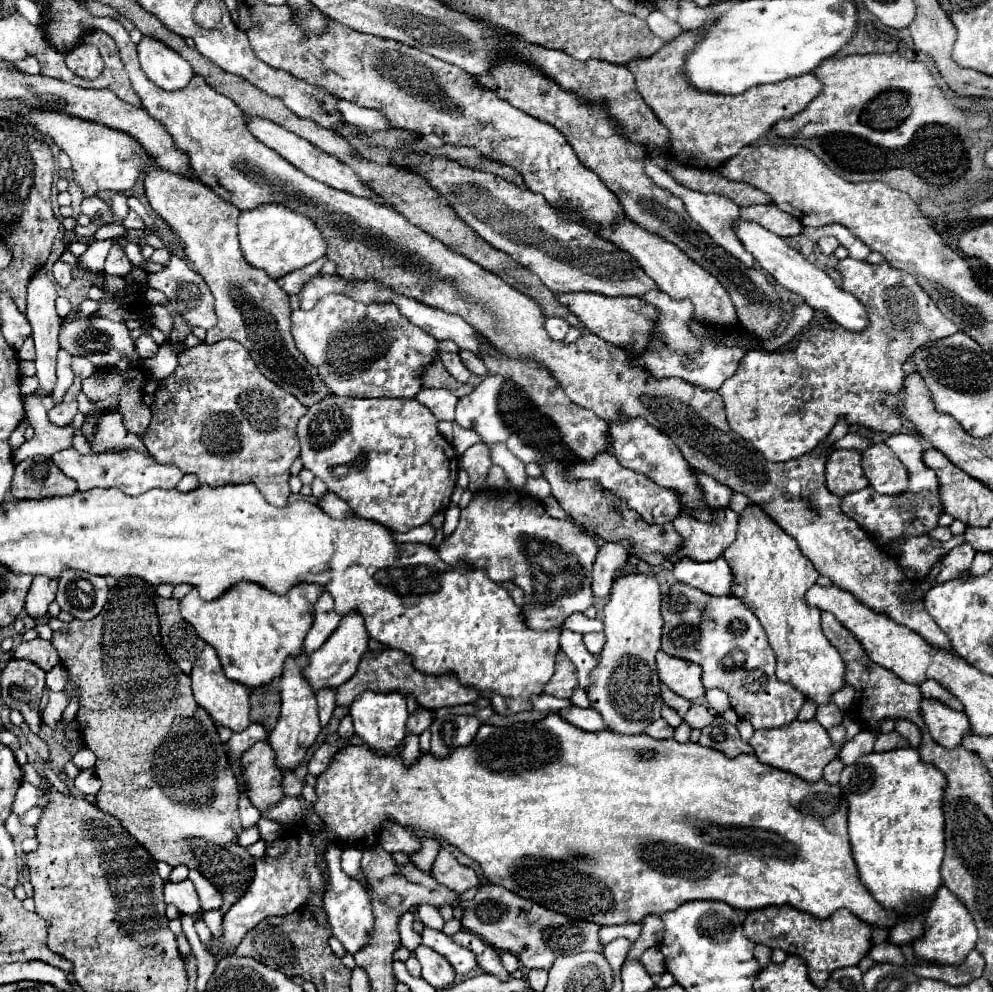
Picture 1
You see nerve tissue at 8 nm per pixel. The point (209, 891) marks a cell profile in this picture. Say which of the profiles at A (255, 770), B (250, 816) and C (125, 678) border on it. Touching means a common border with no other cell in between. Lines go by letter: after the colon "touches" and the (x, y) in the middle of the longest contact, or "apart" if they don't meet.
A: apart
B: apart
C: touches (211, 883)

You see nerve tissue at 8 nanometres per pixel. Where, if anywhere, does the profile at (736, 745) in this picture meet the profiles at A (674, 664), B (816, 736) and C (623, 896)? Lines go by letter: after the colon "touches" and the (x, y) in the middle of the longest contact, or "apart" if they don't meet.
A: apart
B: touches (752, 747)
C: touches (724, 753)

